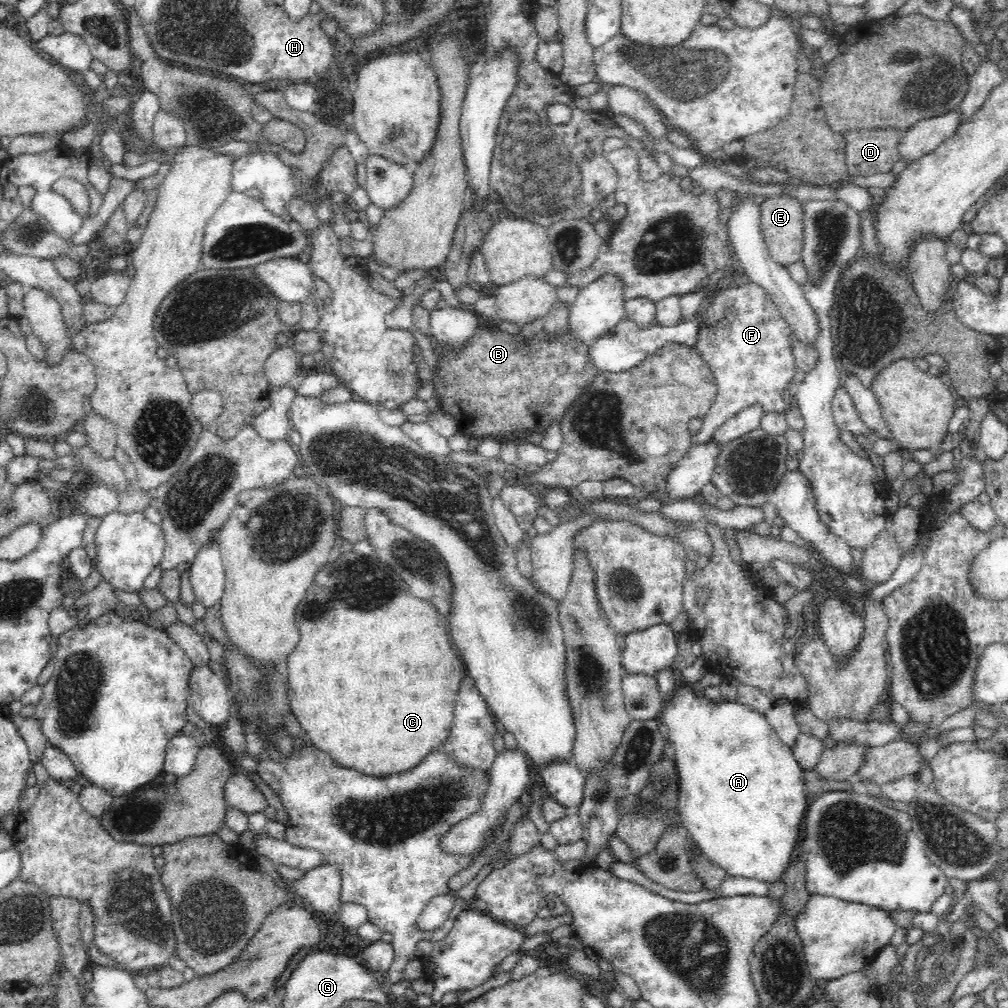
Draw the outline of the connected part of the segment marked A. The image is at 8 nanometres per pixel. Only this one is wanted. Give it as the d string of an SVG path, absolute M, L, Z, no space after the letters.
M678 682L661 716L678 769L680 792L676 808L681 822L692 833L704 859L724 868L726 875L770 884L783 880L793 860L794 848L799 848L800 824L811 801L805 791L804 769L793 755L792 747L782 743L765 714L735 699L700 698L693 688Z

